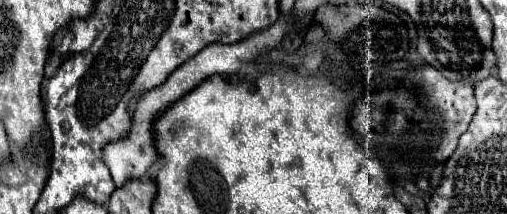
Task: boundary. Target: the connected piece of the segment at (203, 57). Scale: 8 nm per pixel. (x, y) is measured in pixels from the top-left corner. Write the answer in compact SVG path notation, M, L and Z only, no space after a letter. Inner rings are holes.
M281 17L271 29L259 31L259 33L255 33L255 35L253 35L251 39L247 39L247 41L239 41L239 43L233 43L233 45L223 45L223 43L207 45L201 53L197 53L193 59L189 59L189 61L183 63L179 69L175 69L163 85L145 91L145 93L139 97L137 105L135 105L135 111L133 111L133 115L131 115L131 125L129 125L127 135L121 137L121 139L115 139L115 141L111 141L111 143L107 143L107 145L101 149L101 159L103 159L103 163L107 165L107 169L109 169L111 177L113 177L115 187L119 189L119 187L123 187L127 181L131 181L131 179L147 179L147 177L151 175L151 171L153 171L153 167L155 167L155 163L157 163L157 151L155 151L155 147L153 147L151 123L153 123L153 119L157 117L159 111L163 111L167 105L171 105L173 101L177 101L179 97L183 97L185 93L189 93L193 87L197 87L203 79L211 77L211 75L215 75L215 73L219 73L219 75L223 75L223 77L233 77L233 75L237 75L237 71L239 71L239 61L241 61L241 59L249 61L249 59L257 57L259 53L263 53L265 49L275 47L275 45L281 41L281 37L283 37L283 35L287 33L287 29L289 29L289 19L291 19L291 17Z

